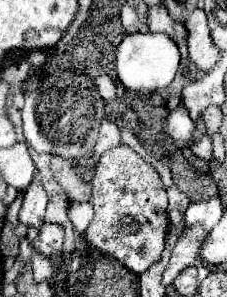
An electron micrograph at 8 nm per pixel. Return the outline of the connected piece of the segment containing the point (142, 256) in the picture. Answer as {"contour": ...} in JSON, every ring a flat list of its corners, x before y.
{"contour":[[119,145,101,155,95,177,91,181,95,217,85,237,105,255,121,261,129,271,143,273,161,259,167,231,167,195,159,173,133,149]]}

